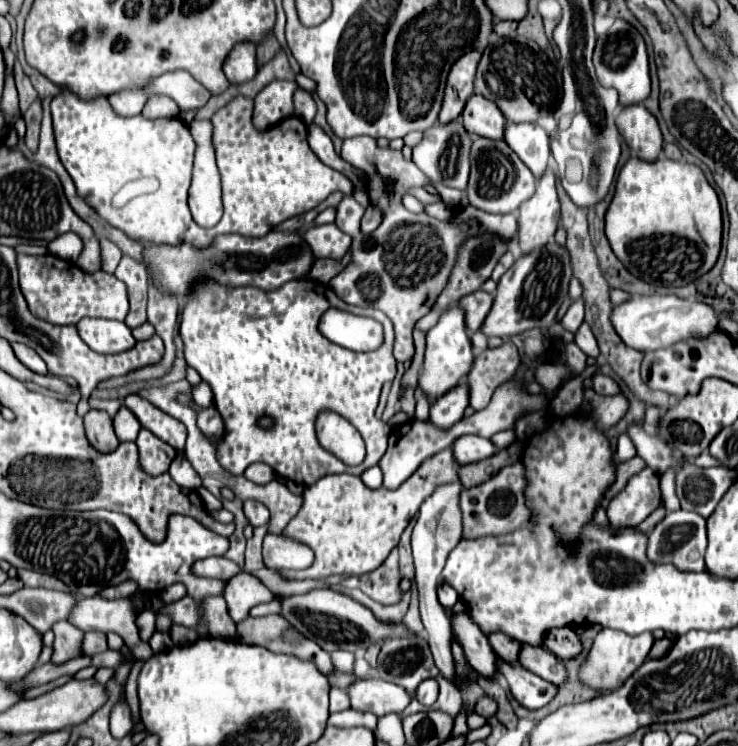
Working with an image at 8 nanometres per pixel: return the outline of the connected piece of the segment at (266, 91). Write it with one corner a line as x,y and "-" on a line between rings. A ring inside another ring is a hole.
275,81
266,86
254,99
252,122
256,129
267,127
293,115
293,93
297,91
295,81

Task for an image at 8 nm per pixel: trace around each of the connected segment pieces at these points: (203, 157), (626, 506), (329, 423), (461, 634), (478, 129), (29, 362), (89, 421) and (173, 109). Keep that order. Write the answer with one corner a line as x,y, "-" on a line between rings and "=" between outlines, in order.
191,121
189,123
189,131
197,143
195,149
195,169
193,169
193,183
189,189
189,209
193,219
201,225
201,227
213,227
221,215
223,215
223,207
221,207
221,180
216,165
215,149
213,149
213,125
211,121
=
645,467
629,477
621,493
617,493
607,505
607,517
613,525
639,525
661,505
659,475
=
323,413
319,415
319,423
315,427
319,443
345,464
358,465
362,462
364,441
349,421
337,413
=
467,613
451,615
451,627
453,627
457,641
461,643
465,651
469,665
481,677
487,677
487,679
495,677
497,675
497,653
491,649
489,639
483,637
483,633
475,629
475,625
471,625
471,619
467,617
=
473,95
471,101
467,101
463,109
463,123
469,133
487,139
503,139
505,117
501,109
483,95
=
13,343
13,351
15,351
17,359
19,359
25,367
29,367
31,371
41,373
41,375
47,375
47,373
49,373
45,361
43,361
31,347
27,347
27,345
23,345
23,343
=
89,411
83,417
83,423
85,423
89,443
99,453
111,453
117,449
119,439
113,429
113,419
105,411
=
151,95
151,101
145,105
143,115
149,119
157,117
176,117
179,114
179,108
175,102
163,95

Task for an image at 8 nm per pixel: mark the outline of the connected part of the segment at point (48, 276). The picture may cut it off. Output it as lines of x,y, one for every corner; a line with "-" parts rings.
17,255
21,291
29,303
29,311
55,325
77,325
83,317
119,319
123,321
129,313
125,285
105,271
85,273
71,261
63,261
55,255

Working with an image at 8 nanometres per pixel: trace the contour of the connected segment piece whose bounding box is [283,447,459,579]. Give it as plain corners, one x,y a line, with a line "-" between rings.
445,449
435,457
429,457
399,489
391,491
385,487
369,489
357,475
325,475
303,491
303,507
289,521
283,535
313,549
313,569
287,573
289,579
325,579
341,573
369,573
377,569
381,561
397,547
401,533
417,515
421,503
431,495
435,485
443,481
455,481
457,461
453,449

